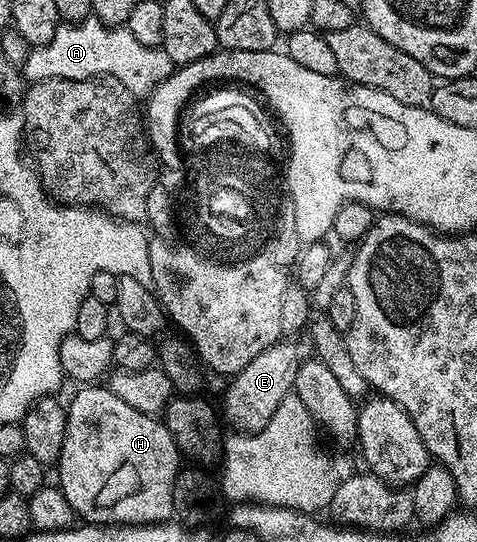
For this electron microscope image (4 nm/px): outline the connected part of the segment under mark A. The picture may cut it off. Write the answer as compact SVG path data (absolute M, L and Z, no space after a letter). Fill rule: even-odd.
M89 17L82 22L63 22L56 29L56 37L52 37L52 41L48 41L48 45L31 50L24 68L24 75L30 83L39 83L45 79L101 79L105 77L107 79L120 81L120 85L124 85L135 97L146 97L149 96L150 92L153 91L155 87L159 87L175 69L176 64L172 61L172 57L168 57L168 53L164 53L161 46L149 47L148 45L140 45L140 41L136 41L136 37L132 37L132 33L126 30L125 26L119 25L115 28L107 27L106 24L101 23L99 19Z

